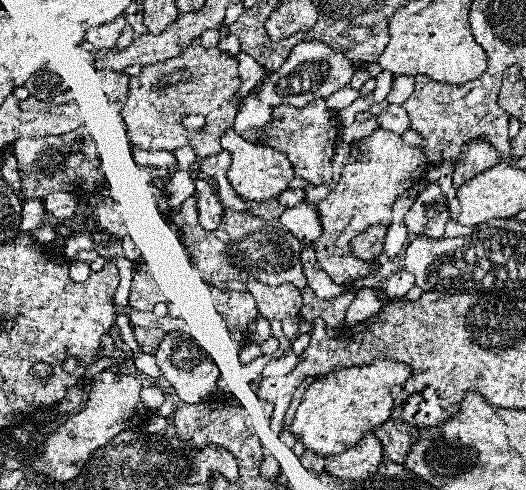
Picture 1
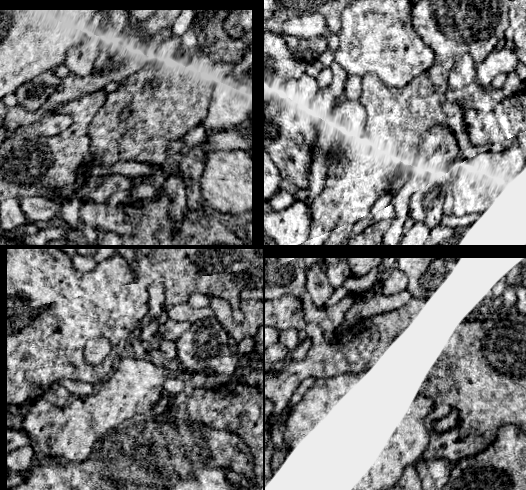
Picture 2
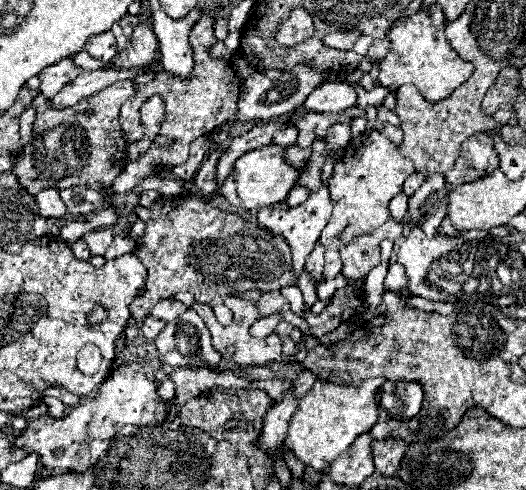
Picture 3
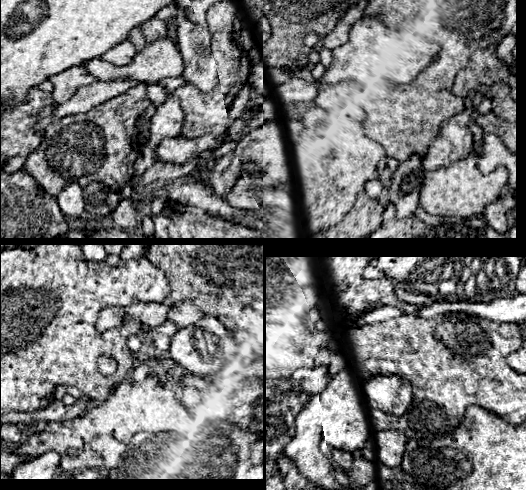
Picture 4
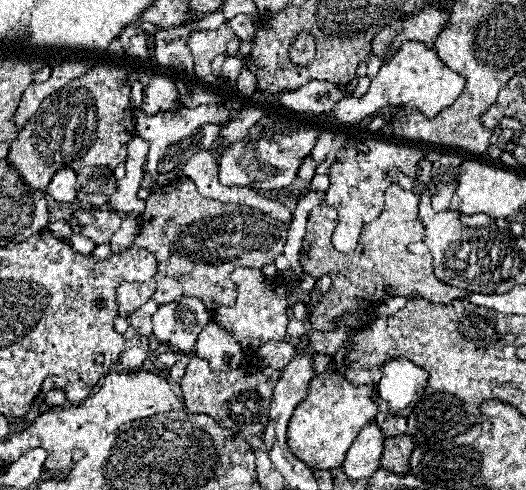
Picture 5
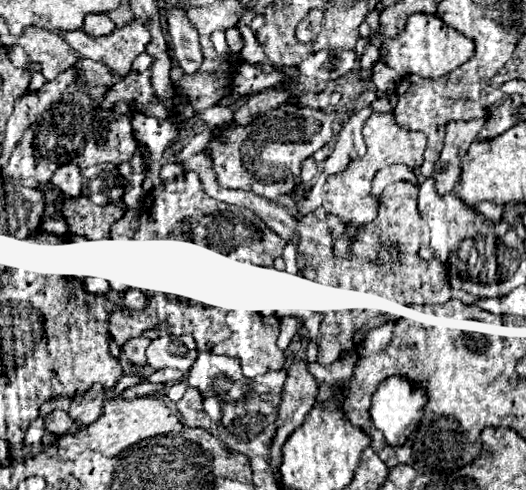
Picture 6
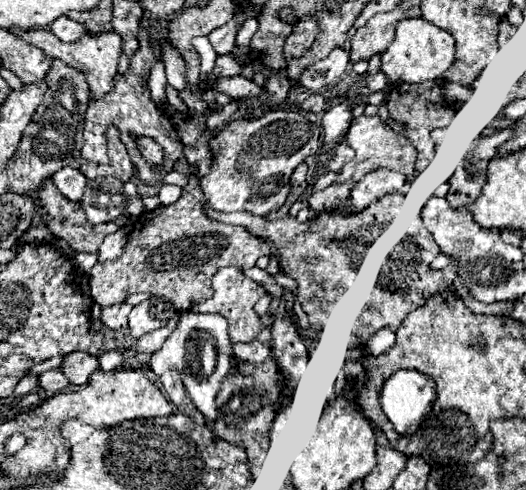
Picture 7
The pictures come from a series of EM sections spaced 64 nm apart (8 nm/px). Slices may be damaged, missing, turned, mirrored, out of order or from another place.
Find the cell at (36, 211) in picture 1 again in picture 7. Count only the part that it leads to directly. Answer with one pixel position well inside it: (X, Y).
(71, 183)

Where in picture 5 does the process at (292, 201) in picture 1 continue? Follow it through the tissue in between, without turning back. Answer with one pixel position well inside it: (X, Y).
(307, 172)

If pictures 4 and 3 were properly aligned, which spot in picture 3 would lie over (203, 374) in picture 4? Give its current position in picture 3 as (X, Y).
(183, 365)

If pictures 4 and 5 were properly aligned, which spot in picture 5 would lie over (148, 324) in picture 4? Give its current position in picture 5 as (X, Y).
(135, 307)

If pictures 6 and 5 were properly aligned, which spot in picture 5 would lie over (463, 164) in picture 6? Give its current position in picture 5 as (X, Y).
(464, 174)

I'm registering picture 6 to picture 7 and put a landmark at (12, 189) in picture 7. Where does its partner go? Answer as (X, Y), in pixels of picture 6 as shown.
(17, 184)

